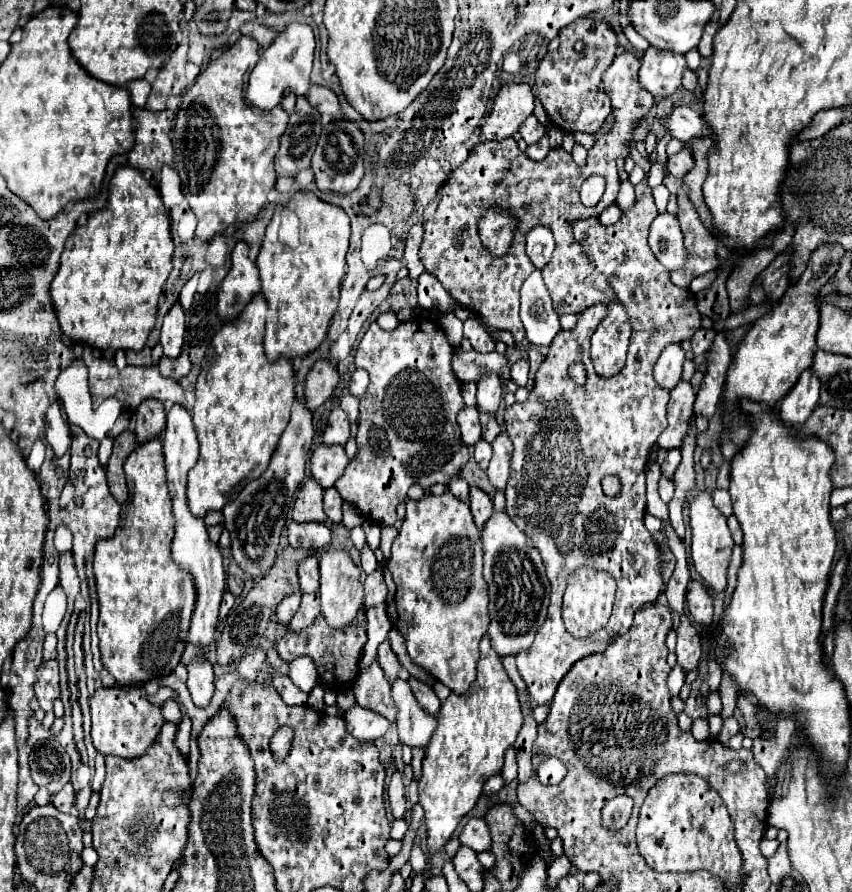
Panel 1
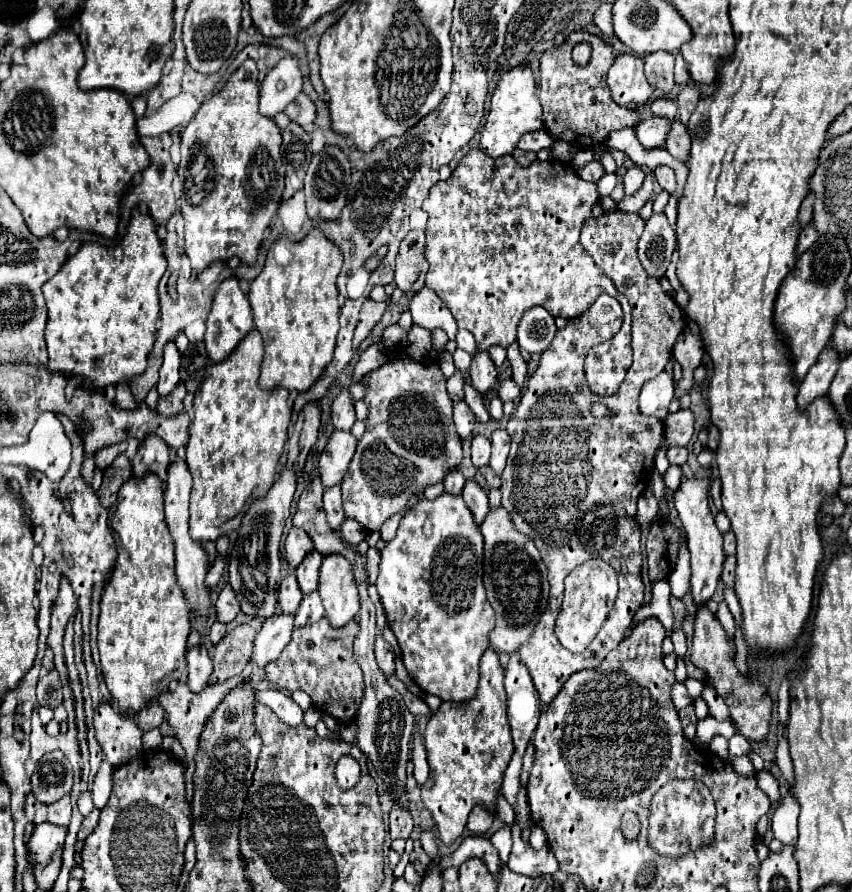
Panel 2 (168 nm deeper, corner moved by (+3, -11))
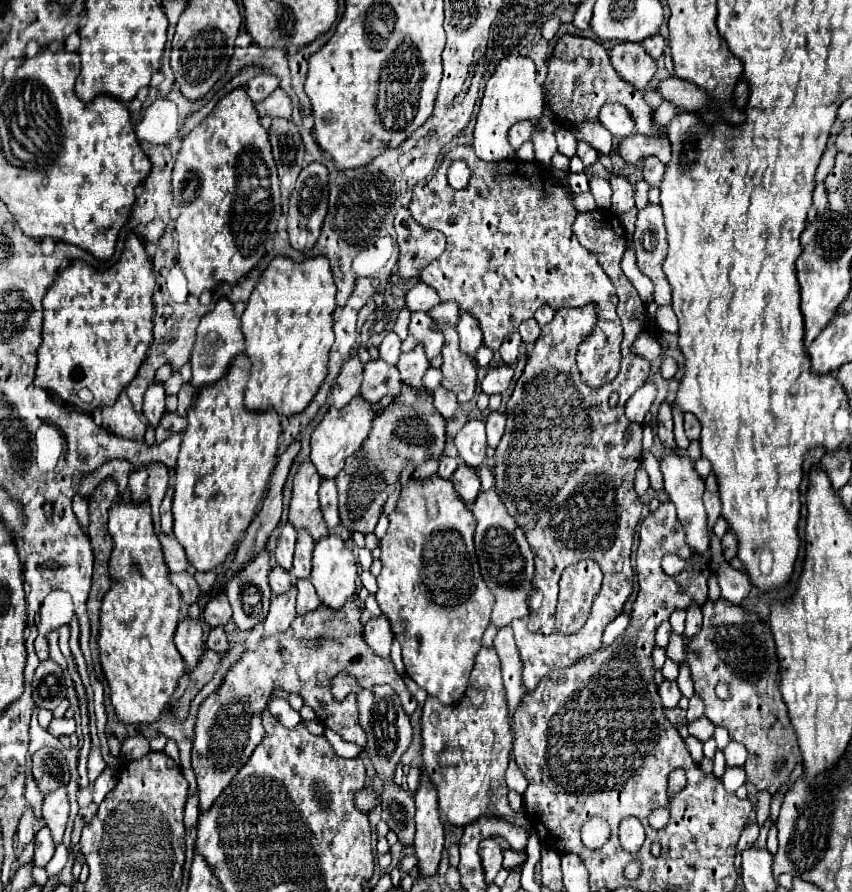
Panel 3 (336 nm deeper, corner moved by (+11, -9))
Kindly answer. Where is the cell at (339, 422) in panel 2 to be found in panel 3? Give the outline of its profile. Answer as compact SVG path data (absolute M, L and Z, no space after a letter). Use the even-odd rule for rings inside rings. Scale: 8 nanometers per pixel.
M353 356L343 364L341 374L331 390L333 406L335 408L347 406L351 402L351 398L357 396L357 390L361 388L361 380L363 380L363 362L359 356Z

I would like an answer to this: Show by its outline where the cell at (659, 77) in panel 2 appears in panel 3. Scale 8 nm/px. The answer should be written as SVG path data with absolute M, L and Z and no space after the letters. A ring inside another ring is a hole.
M653 34L653 38L647 38L643 42L643 48L651 54L653 60L659 60L663 56L663 50L665 50L665 40L661 34Z

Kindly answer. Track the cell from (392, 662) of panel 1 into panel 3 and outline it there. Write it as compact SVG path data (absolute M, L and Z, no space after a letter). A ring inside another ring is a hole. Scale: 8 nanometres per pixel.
M381 614L377 618L369 618L365 622L365 642L371 650L375 650L381 658L389 658L393 632L389 626L389 620Z

